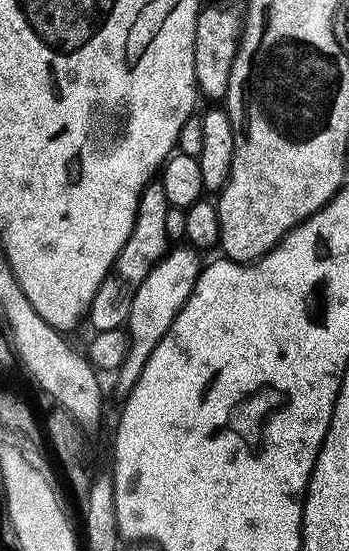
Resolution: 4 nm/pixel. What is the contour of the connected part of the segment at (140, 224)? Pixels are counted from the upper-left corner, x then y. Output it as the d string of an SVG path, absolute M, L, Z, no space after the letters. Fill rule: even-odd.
M159 179L153 180L140 197L140 210L136 216L134 231L126 247L122 247L122 255L118 255L112 274L108 276L106 283L102 283L92 304L90 325L92 321L96 333L124 329L127 326L130 307L134 303L134 295L138 295L138 287L146 283L146 275L150 275L150 271L154 271L159 261L170 252L170 240L166 229L169 208L162 183Z

